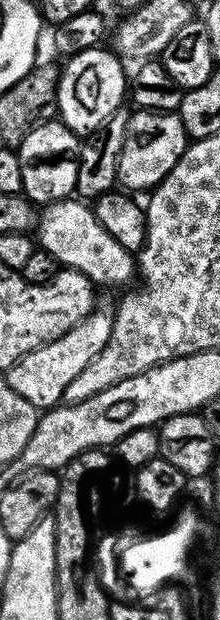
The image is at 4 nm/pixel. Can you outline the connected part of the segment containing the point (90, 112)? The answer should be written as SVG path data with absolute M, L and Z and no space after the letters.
M106 47L90 48L70 57L62 65L57 89L57 116L69 131L76 134L90 134L106 122L114 112L120 111L123 95L129 92L129 76L123 73L123 64L114 51L106 52Z

